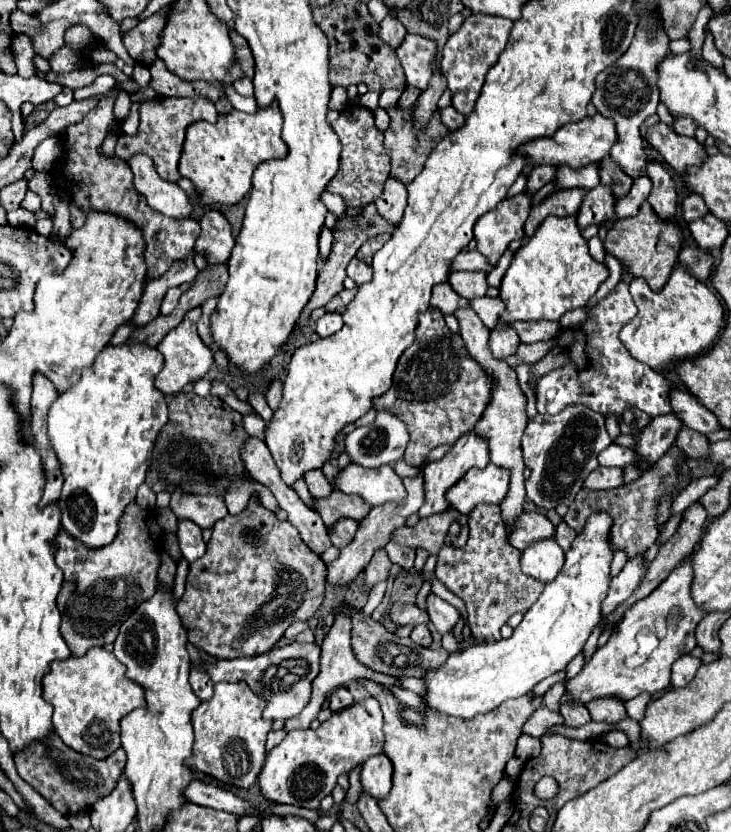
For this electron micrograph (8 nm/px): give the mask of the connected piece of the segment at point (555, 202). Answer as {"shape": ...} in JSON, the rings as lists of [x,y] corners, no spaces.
{"shape":[[[569,188],[569,190],[553,192],[545,202],[531,208],[529,220],[525,222],[525,234],[533,236],[547,216],[577,216],[585,194],[587,190],[583,188]]]}

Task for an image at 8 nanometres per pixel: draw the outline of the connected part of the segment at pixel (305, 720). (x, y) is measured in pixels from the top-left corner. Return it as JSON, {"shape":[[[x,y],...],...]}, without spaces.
{"shape":[[[337,614],[335,616],[335,622],[333,622],[333,626],[331,626],[331,630],[329,630],[329,634],[325,636],[325,640],[323,640],[323,644],[321,644],[321,670],[319,670],[319,674],[317,674],[317,678],[313,680],[313,688],[311,688],[311,698],[309,698],[309,704],[301,710],[301,714],[299,716],[295,716],[293,720],[287,720],[285,722],[285,732],[289,732],[289,730],[303,730],[303,728],[309,728],[309,724],[317,718],[317,714],[319,714],[319,710],[321,710],[321,706],[323,706],[323,702],[325,702],[325,698],[327,698],[327,694],[329,692],[333,692],[339,684],[345,684],[345,682],[349,682],[349,680],[361,680],[361,678],[369,678],[369,680],[373,680],[377,683],[391,685],[391,686],[401,686],[401,684],[389,684],[389,675],[375,672],[375,670],[371,670],[371,668],[367,668],[365,664],[361,664],[357,658],[355,658],[355,654],[353,654],[353,650],[351,650],[351,636],[349,636],[349,632],[351,632],[351,622],[349,622],[349,614]]]}

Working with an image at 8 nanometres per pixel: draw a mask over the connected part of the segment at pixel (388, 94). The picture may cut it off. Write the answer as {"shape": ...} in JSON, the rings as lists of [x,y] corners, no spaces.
{"shape":[[[385,90],[385,92],[381,94],[381,98],[379,98],[379,106],[381,106],[381,108],[395,106],[397,100],[399,100],[399,96],[401,96],[399,90]]]}

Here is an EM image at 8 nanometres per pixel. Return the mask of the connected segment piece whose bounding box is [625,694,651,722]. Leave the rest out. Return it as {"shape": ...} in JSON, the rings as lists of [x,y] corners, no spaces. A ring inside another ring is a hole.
{"shape":[[[641,694],[641,696],[637,696],[637,698],[629,700],[629,702],[625,702],[625,708],[627,708],[627,712],[629,712],[629,718],[633,718],[633,720],[641,722],[641,720],[643,720],[645,706],[647,706],[647,702],[649,702],[649,700],[651,700],[651,696],[649,696],[649,694]]]}

